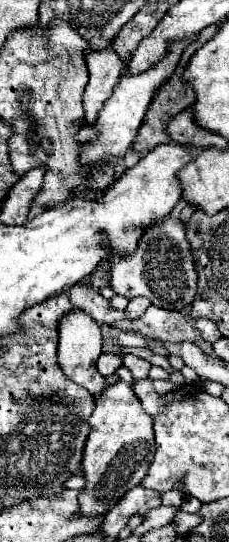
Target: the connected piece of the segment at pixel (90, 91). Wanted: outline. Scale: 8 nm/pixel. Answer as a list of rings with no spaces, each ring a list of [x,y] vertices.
[[[113,43],[103,51],[87,51],[85,63],[89,69],[89,83],[83,93],[83,109],[87,123],[93,123],[103,103],[111,97],[125,63],[113,49]]]

